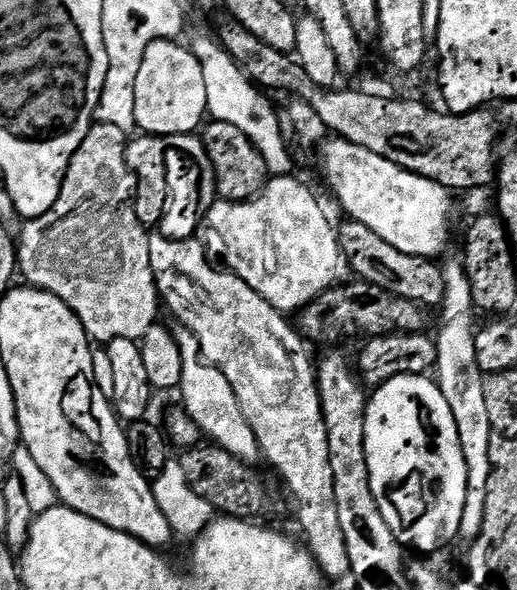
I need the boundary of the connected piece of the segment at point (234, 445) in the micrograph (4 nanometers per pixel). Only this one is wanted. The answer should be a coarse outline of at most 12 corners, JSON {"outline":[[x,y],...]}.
{"outline":[[175,330],[183,408],[242,463],[259,442],[224,373],[190,330]]}

